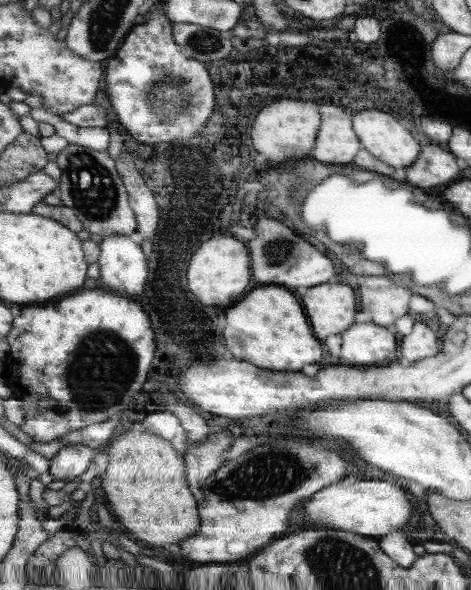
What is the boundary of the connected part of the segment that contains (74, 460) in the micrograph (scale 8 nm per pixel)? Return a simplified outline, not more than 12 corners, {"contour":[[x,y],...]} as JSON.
{"contour":[[83,444],[63,446],[49,473],[65,482],[81,477],[97,449]]}

